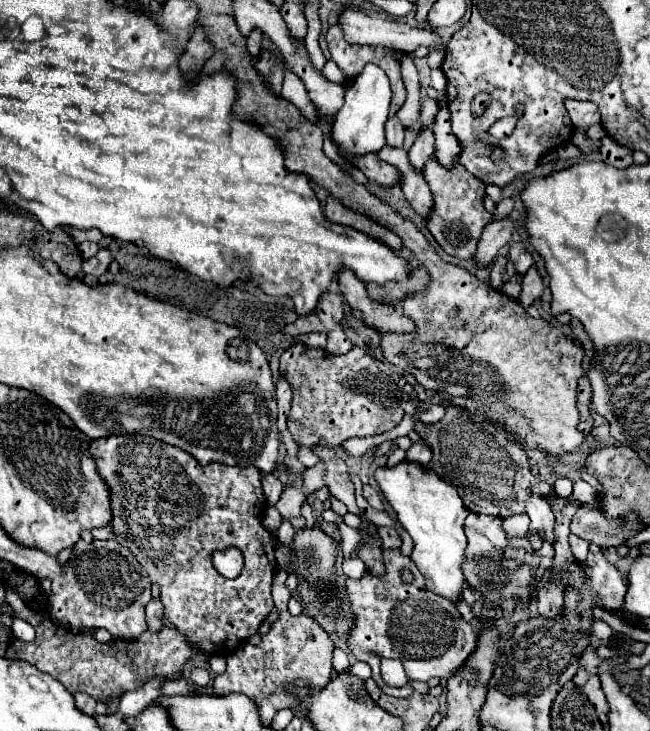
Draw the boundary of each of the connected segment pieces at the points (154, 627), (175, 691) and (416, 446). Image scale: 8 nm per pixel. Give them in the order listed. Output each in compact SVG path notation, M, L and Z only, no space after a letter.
M150 599L146 605L146 623L148 631L160 631L162 629L162 601L160 599Z
M184 677L176 681L166 681L162 685L162 695L190 695L190 693L194 693L194 689L184 681Z
M418 441L418 443L412 443L412 447L406 451L406 459L420 465L428 465L432 459L432 451L428 449L426 441Z

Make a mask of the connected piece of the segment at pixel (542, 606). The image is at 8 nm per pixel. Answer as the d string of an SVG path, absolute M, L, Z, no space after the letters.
M552 581L548 587L542 587L536 597L538 603L538 613L544 619L556 619L562 615L562 605L564 605L564 591L558 587L556 581Z

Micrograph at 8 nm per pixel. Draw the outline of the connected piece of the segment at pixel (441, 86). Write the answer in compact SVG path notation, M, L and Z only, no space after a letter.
M441 68L432 70L430 85L438 92L446 91L447 79Z

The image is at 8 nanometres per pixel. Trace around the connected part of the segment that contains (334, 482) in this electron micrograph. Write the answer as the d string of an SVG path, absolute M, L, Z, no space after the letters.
M316 445L316 447L312 447L312 451L324 463L324 483L326 483L330 495L340 499L348 507L350 513L360 515L358 505L356 505L356 497L354 497L354 485L348 477L346 463L334 451L330 451L328 447Z

